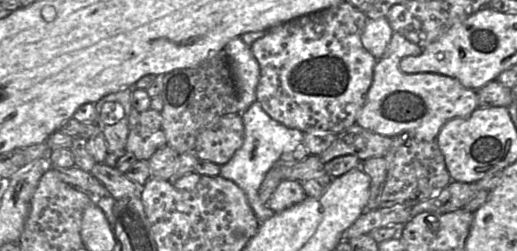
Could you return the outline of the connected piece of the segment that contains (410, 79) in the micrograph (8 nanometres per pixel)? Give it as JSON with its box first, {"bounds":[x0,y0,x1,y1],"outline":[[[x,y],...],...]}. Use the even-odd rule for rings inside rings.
{"bounds":[356,32,478,141],"outline":[[[394,32],[392,35],[392,38],[383,54],[383,56],[377,60],[376,65],[374,67],[374,73],[373,73],[373,81],[372,84],[367,92],[366,100],[364,103],[364,106],[360,113],[357,116],[356,124],[361,126],[362,128],[372,131],[374,133],[386,136],[386,137],[396,137],[396,136],[409,136],[414,137],[417,140],[420,141],[434,141],[437,138],[437,135],[439,134],[441,128],[444,126],[444,124],[453,119],[453,118],[467,118],[471,115],[471,113],[478,108],[478,99],[477,99],[477,92],[472,89],[468,89],[464,87],[457,79],[445,76],[442,74],[437,73],[429,73],[429,72],[423,72],[423,73],[415,73],[415,74],[407,74],[400,70],[399,63],[402,58],[406,56],[418,56],[422,53],[422,48],[419,47],[417,44],[409,41],[407,38],[405,38],[403,35]]]}

